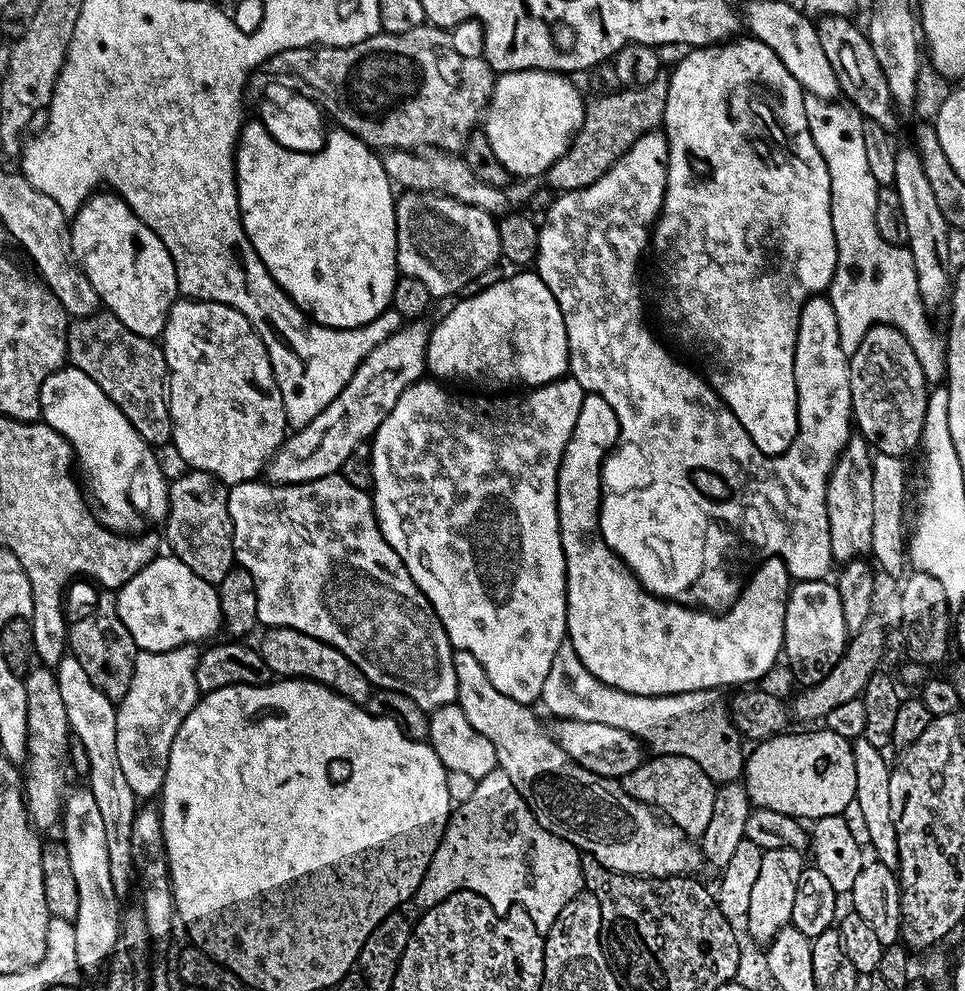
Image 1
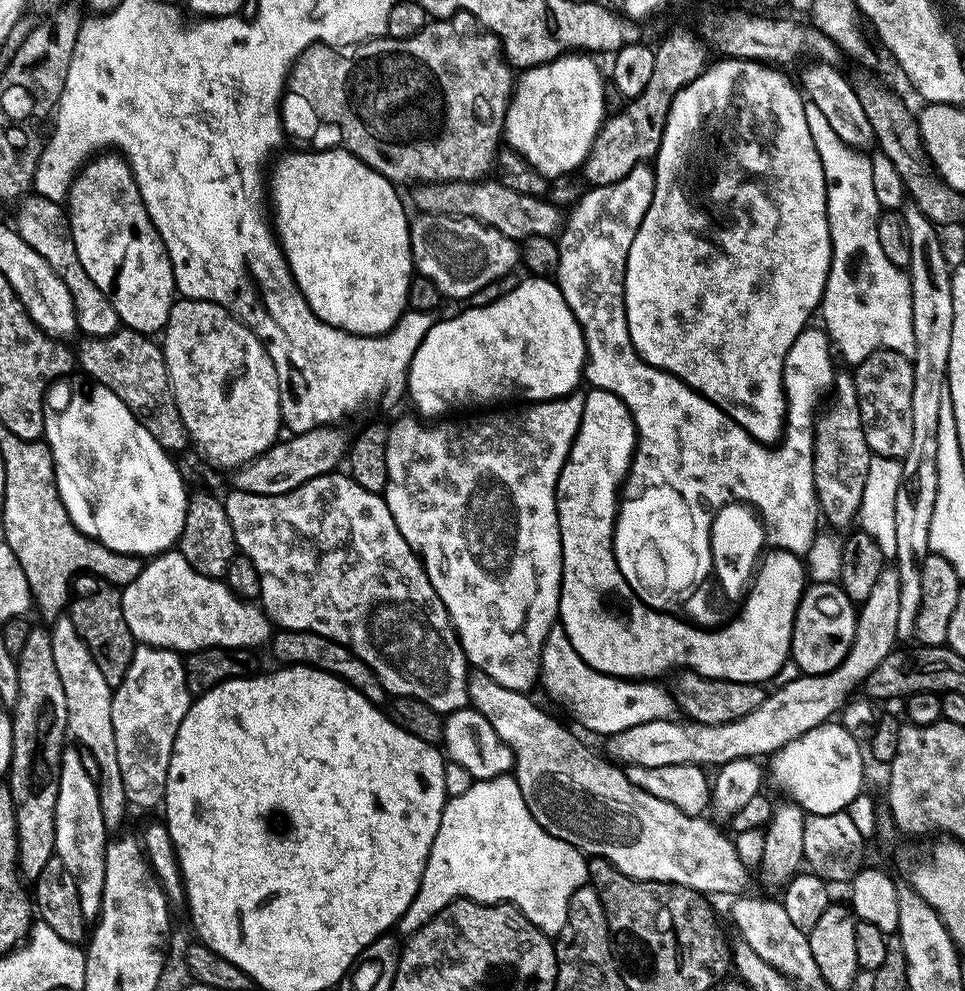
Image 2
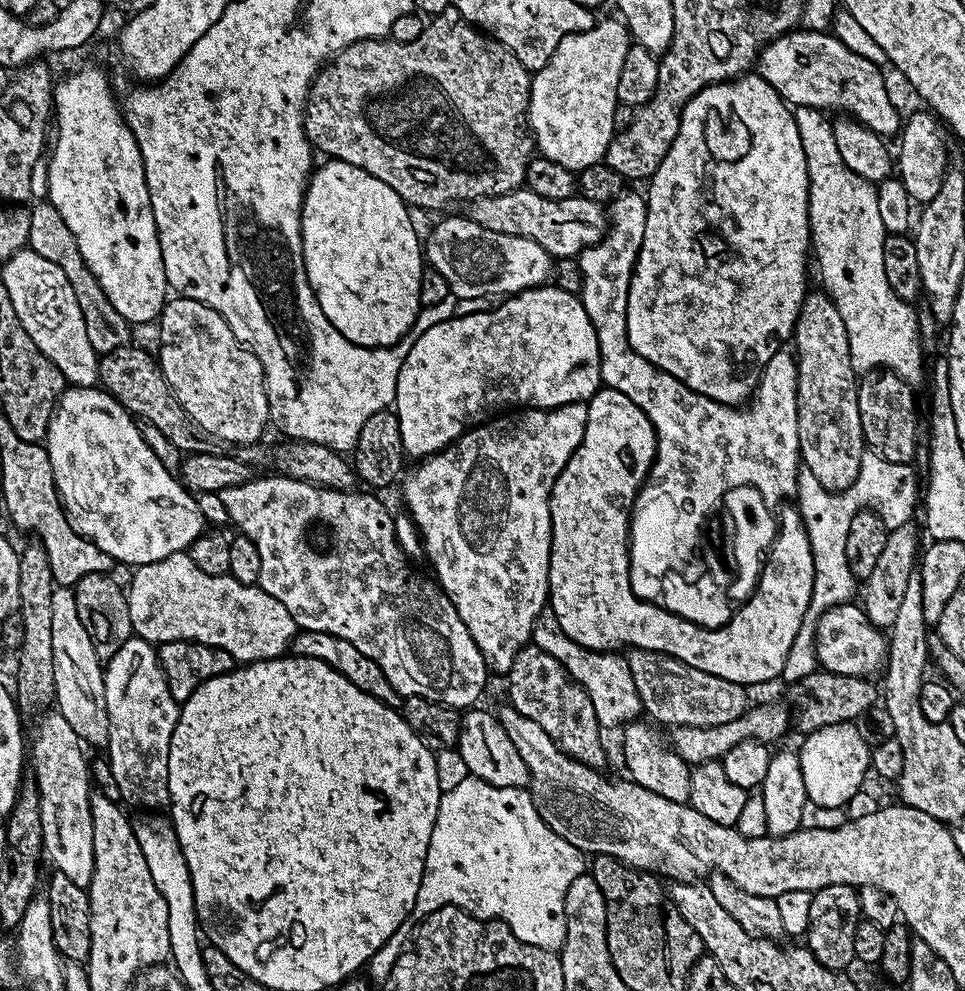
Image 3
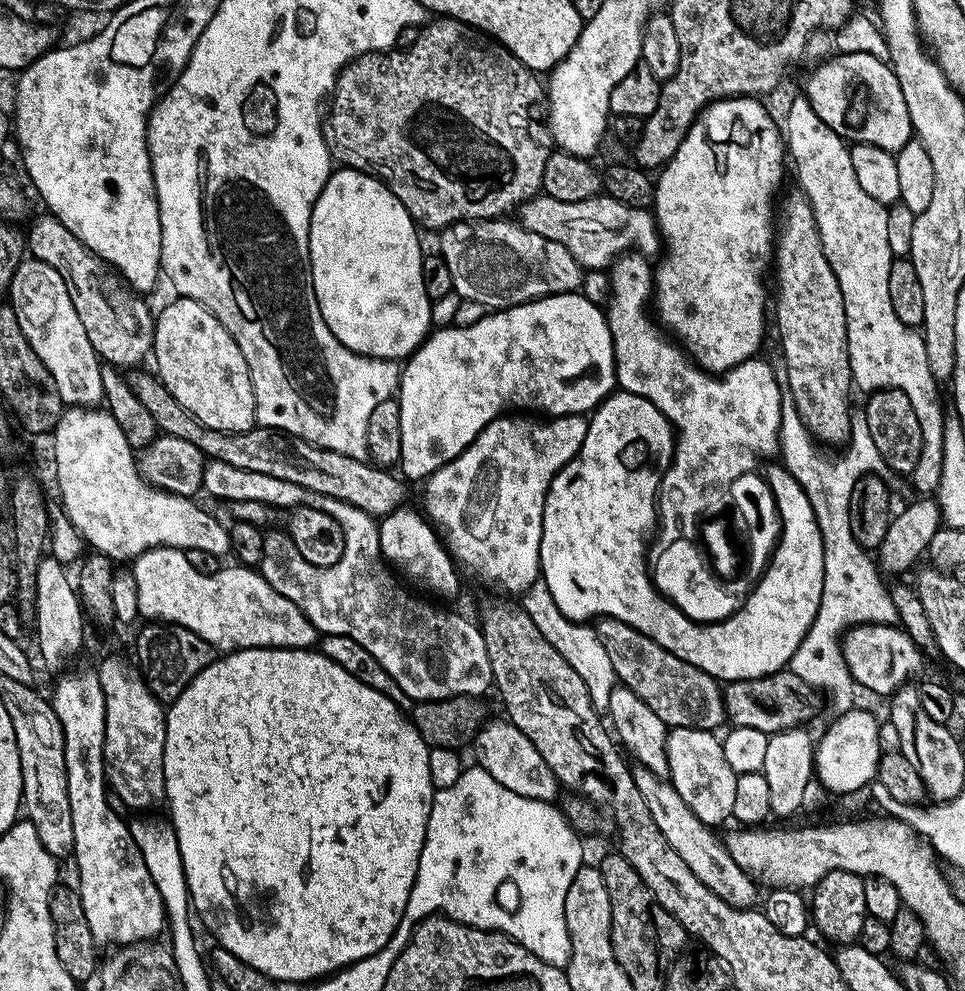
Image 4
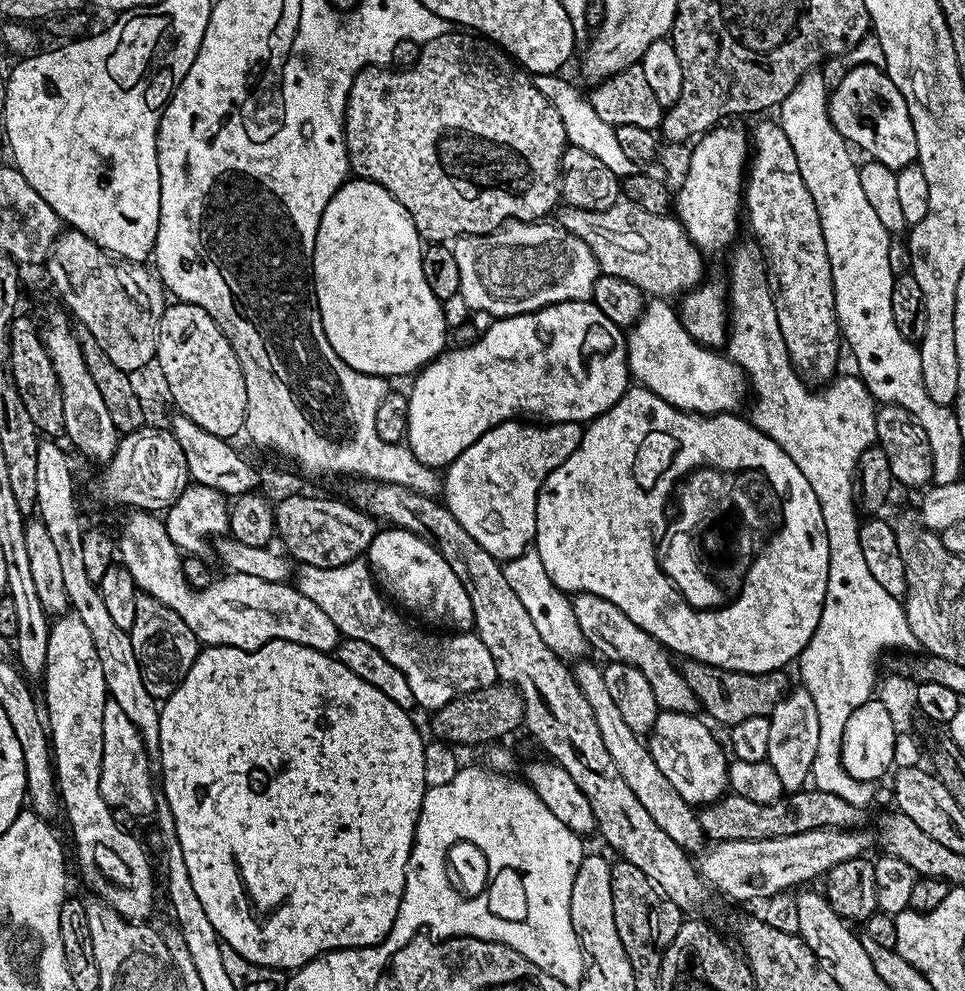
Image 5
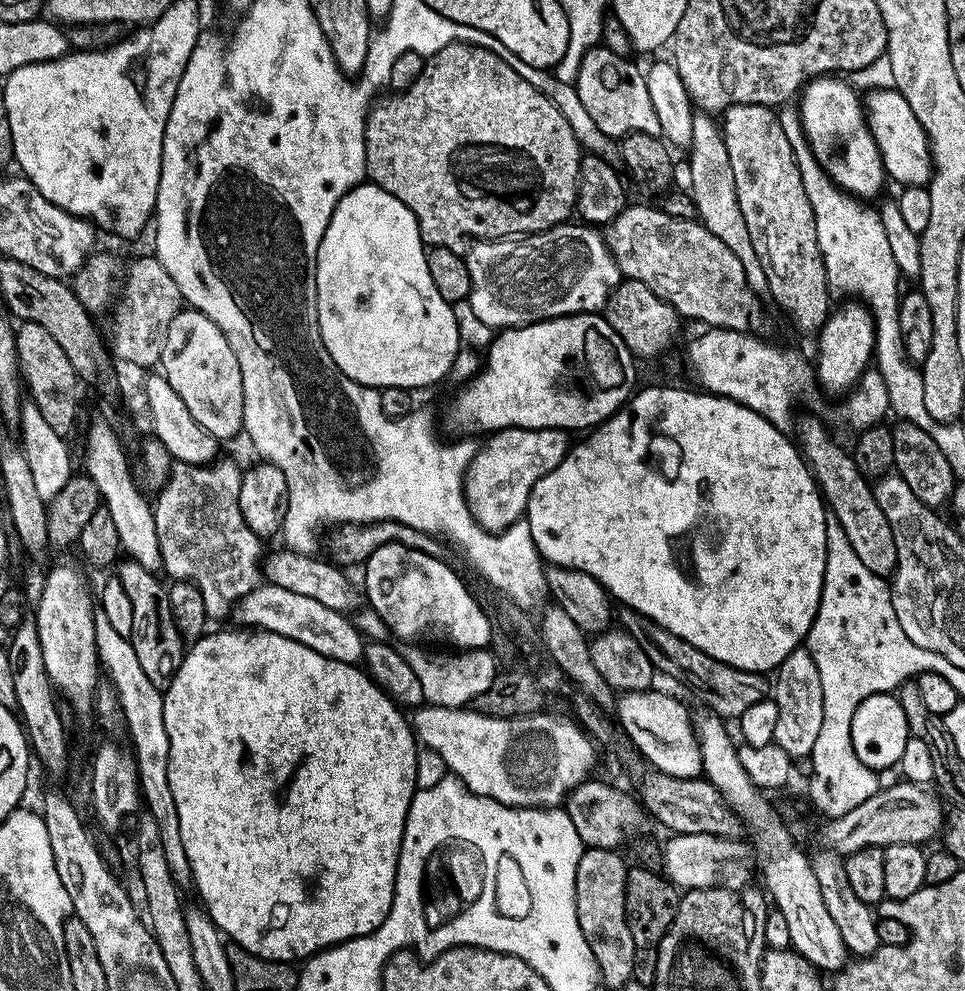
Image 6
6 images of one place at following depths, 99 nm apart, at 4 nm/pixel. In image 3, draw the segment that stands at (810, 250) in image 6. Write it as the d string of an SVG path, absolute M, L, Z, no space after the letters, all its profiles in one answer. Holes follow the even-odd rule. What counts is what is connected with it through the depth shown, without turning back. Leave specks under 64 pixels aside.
M809 291L798 314L795 344L800 458L826 491L844 492L858 478L866 445L862 414L858 414L858 373L850 358L846 322L827 292Z

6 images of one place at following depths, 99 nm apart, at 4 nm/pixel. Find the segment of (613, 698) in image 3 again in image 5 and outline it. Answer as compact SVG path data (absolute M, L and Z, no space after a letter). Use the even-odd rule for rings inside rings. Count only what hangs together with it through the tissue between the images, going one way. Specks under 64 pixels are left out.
M529 550L518 558L507 561L503 565L506 574L506 582L514 589L514 594L518 594L518 599L522 601L522 606L534 618L534 626L538 629L538 634L550 650L561 658L580 658L589 651L588 640L582 634L578 626L578 620L574 618L574 610L569 593L563 592L562 589L556 588L546 574L546 566L542 566L542 558L534 550Z

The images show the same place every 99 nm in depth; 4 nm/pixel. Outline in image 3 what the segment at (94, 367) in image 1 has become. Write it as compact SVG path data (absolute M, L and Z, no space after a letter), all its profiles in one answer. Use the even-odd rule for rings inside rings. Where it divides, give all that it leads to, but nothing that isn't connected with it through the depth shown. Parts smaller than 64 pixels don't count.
M129 342L123 348L103 353L98 360L98 380L105 392L109 392L116 401L139 418L145 424L158 426L182 454L210 452L214 448L214 438L202 426L193 424L192 419L182 410L178 398L162 374L157 357L144 348L135 348ZM141 416L141 417L140 417ZM213 444L213 445L212 445Z

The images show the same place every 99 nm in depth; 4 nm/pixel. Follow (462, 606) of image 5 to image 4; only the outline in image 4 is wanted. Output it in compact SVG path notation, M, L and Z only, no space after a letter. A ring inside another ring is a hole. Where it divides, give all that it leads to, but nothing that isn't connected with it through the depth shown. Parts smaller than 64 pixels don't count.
M384 518L379 521L380 549L385 560L393 569L399 570L401 573L404 571L410 579L417 580L424 588L429 588L433 592L433 594L431 593L433 597L454 595L460 588L461 573L458 571L445 541L438 535L437 529L424 518L421 520L396 519Z

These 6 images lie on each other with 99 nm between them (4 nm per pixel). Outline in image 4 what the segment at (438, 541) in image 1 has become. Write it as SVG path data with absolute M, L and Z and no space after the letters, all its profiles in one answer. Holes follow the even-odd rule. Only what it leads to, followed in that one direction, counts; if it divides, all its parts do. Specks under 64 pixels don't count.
M505 414L490 421L458 458L446 462L446 466L423 481L427 519L442 533L453 561L465 573L501 588L504 594L527 593L540 576L542 514L548 487L553 477L580 452L587 429L588 420L583 415L533 418L528 414Z

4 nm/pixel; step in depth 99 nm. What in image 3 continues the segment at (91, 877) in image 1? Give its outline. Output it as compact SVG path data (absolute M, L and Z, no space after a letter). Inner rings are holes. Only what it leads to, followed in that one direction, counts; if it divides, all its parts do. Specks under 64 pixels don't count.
M52 710L44 715L30 744L30 764L34 766L36 789L40 792L43 855L47 859L49 856L51 867L66 874L74 886L87 889L94 874L94 822L90 814L94 788L88 778L86 750L70 722L62 718L59 711Z

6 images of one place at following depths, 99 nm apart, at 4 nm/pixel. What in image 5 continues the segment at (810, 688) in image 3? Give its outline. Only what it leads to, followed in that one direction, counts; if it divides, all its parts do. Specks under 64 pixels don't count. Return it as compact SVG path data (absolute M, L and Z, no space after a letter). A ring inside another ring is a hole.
M685 659L682 671L686 682L696 694L699 707L708 711L709 717L707 716L707 719L709 721L717 720L718 723L725 724L725 726L746 722L746 718L754 718L755 716L771 716L774 706L778 706L778 702L782 702L782 698L790 691L787 676L789 673L784 670L778 672L726 672L724 669L710 666L706 662Z

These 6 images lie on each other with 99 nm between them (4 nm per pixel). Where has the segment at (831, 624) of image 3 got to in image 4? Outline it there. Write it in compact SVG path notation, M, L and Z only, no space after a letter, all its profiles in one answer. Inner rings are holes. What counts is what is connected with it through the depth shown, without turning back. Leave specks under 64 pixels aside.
M858 624L849 628L842 637L840 649L853 681L859 687L861 684L874 695L884 698L891 697L892 693L903 688L913 678L919 677L926 662L926 656L918 645L896 624Z

